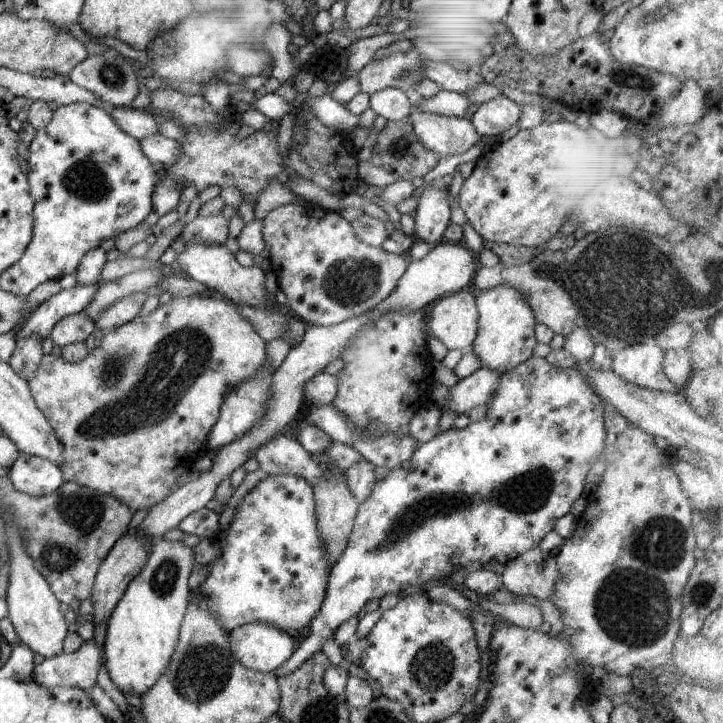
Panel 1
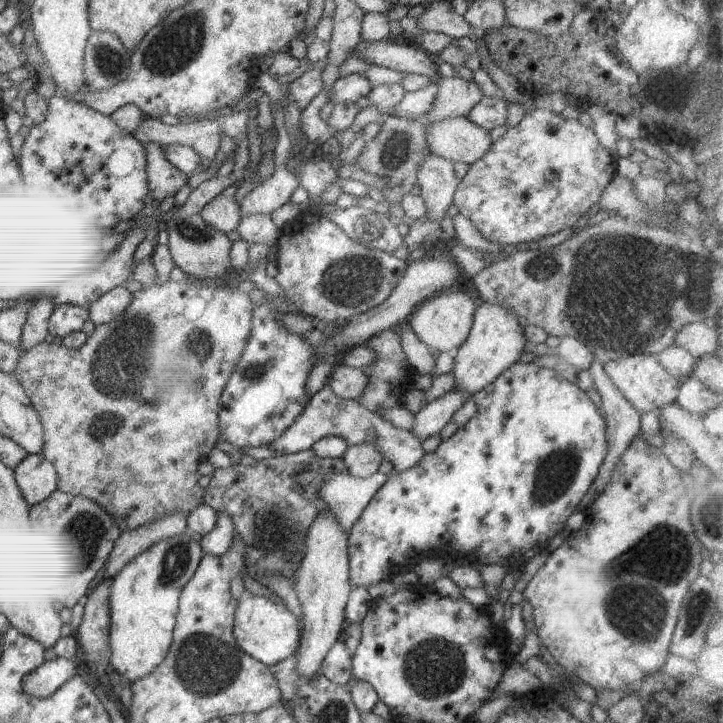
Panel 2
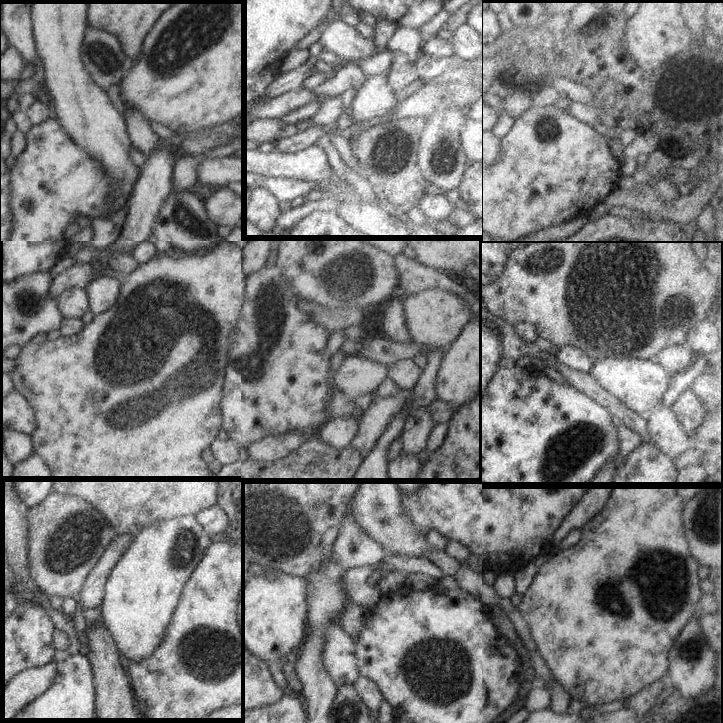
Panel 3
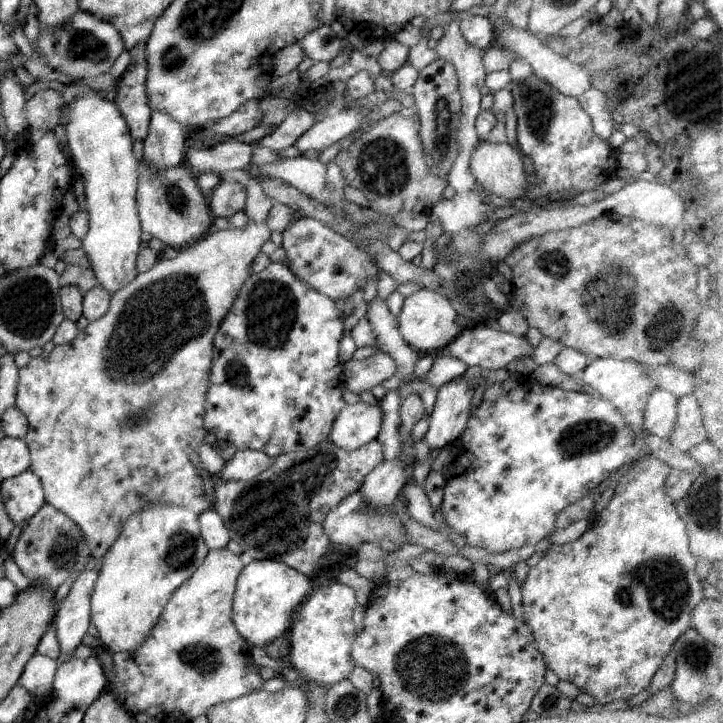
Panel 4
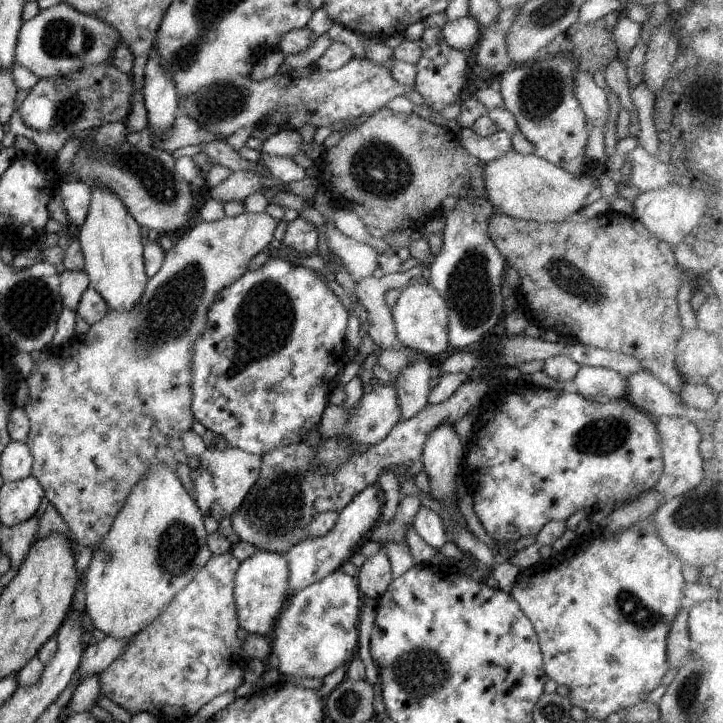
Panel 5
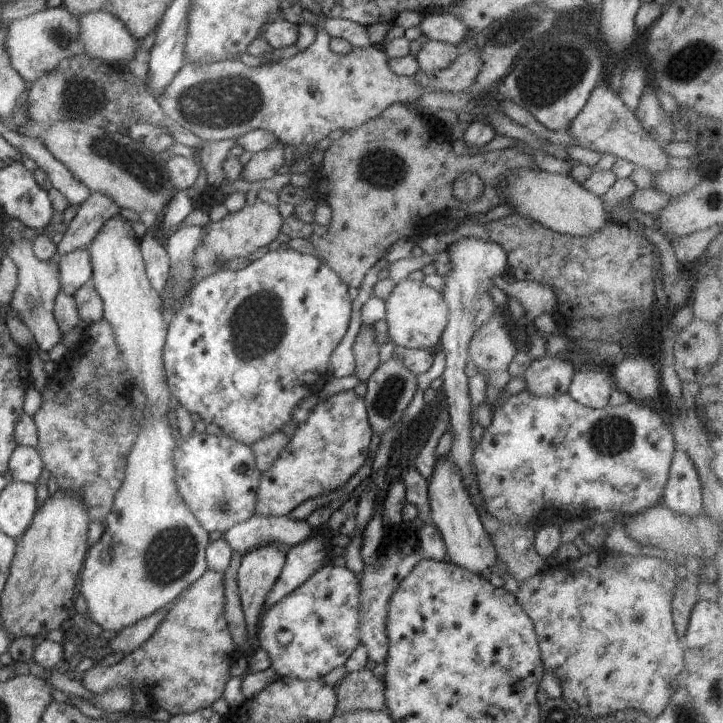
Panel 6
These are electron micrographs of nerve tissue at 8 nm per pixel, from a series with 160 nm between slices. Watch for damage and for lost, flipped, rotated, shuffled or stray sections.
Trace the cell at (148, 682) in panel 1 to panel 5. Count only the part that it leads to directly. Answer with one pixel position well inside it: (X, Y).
(157, 542)

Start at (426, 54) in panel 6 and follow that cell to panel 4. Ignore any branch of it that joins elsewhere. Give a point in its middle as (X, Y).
(436, 91)

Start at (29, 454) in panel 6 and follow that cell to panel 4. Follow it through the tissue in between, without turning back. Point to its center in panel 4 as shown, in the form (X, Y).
(9, 456)

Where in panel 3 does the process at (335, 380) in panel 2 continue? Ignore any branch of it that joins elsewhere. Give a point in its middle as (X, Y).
(357, 377)

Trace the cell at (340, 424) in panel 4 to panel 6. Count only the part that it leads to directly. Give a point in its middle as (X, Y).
(389, 389)

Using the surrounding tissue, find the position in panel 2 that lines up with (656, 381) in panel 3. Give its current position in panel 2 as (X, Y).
(658, 380)

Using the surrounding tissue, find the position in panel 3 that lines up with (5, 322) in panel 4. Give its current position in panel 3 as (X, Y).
(8, 316)

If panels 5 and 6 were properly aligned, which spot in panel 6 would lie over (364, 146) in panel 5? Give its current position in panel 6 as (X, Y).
(364, 146)

